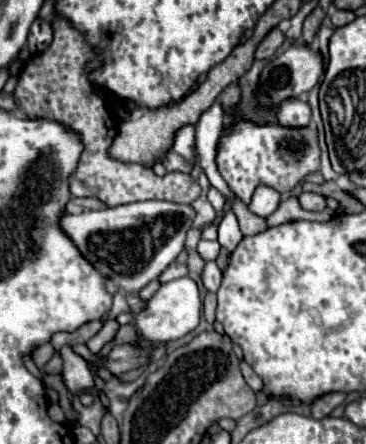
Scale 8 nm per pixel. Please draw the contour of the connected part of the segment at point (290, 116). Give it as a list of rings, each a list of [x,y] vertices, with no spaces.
[[[286,100],[278,110],[278,124],[284,128],[306,128],[310,124],[310,106],[302,100]]]

